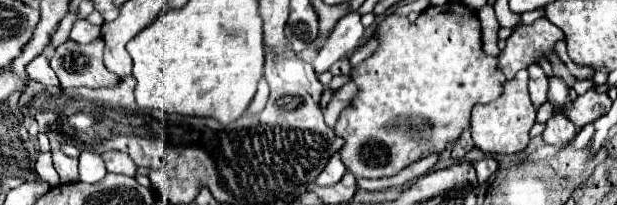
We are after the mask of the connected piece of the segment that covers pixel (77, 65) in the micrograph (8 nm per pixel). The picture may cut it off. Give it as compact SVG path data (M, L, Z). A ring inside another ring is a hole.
M97 38L89 44L63 42L57 46L51 68L59 78L61 88L89 88L89 86L113 86L119 82L115 74L109 74L103 66L103 40Z

